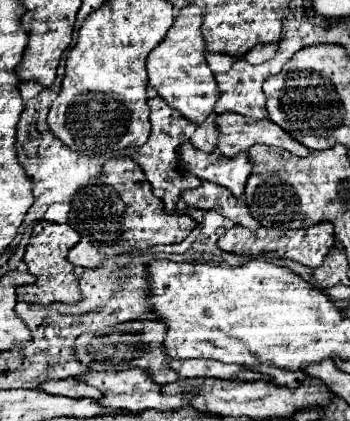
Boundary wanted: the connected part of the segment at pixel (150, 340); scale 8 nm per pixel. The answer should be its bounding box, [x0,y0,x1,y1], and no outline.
[74,328,178,386]

